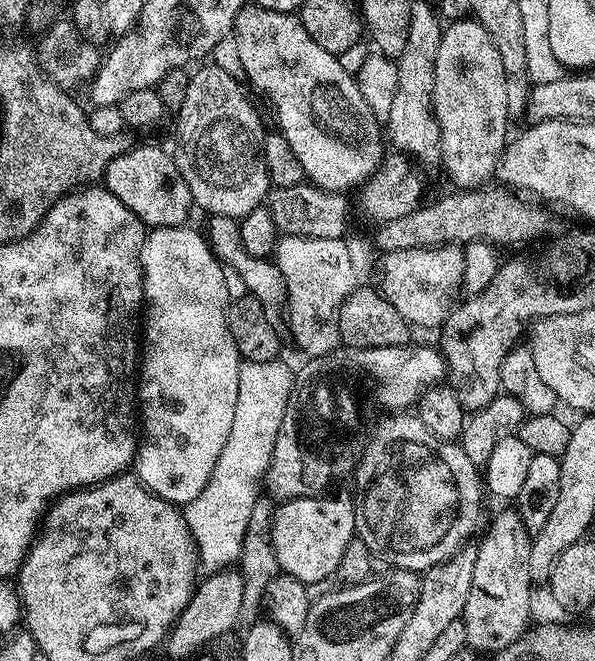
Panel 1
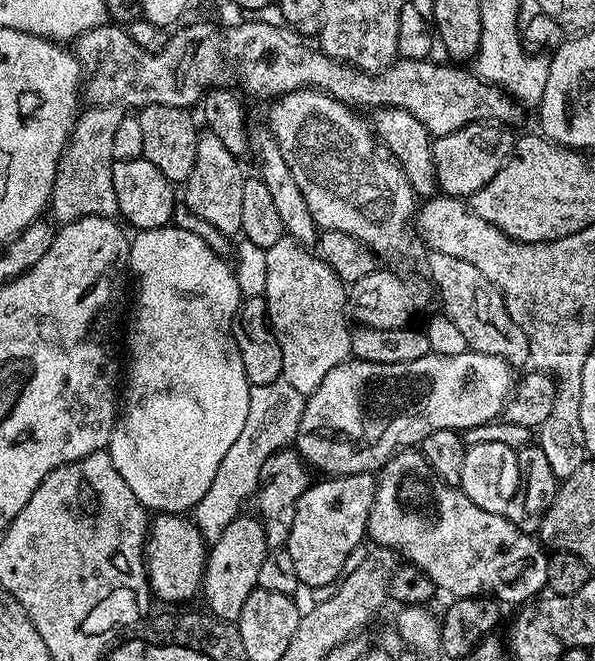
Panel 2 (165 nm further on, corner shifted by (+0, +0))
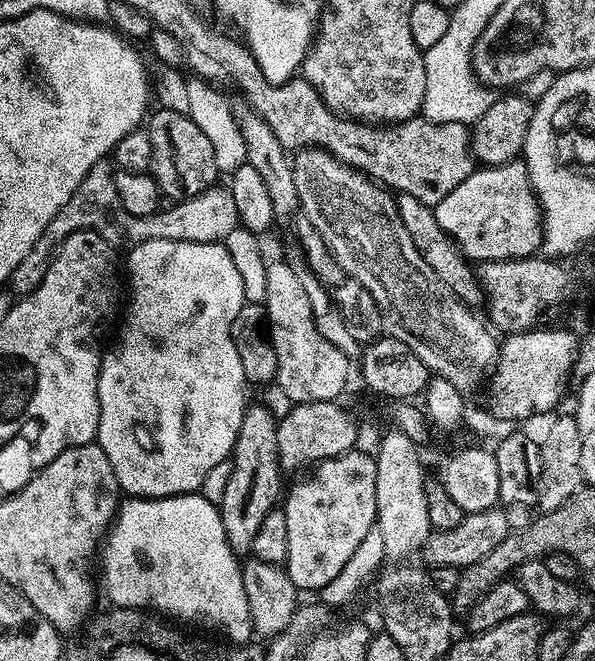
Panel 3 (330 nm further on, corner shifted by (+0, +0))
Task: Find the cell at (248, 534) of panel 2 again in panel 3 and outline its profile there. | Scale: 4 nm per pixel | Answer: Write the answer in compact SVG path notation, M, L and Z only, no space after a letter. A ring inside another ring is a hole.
M256 402L253 408L252 405L245 407L242 426L232 448L230 482L226 482L226 494L222 494L218 507L222 518L222 530L226 530L226 538L232 551L237 554L251 553L254 534L258 534L262 518L266 518L266 514L270 514L270 510L277 507L282 496L282 469L276 422L277 417L273 416L271 410L264 407L263 403Z

